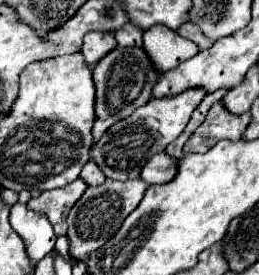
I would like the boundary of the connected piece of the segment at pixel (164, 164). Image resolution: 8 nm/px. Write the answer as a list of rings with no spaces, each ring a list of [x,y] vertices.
[[[159,153],[153,155],[147,165],[141,171],[141,179],[147,185],[157,185],[157,183],[169,183],[171,179],[175,179],[177,175],[177,167],[179,167],[179,159],[167,155],[167,153]]]

